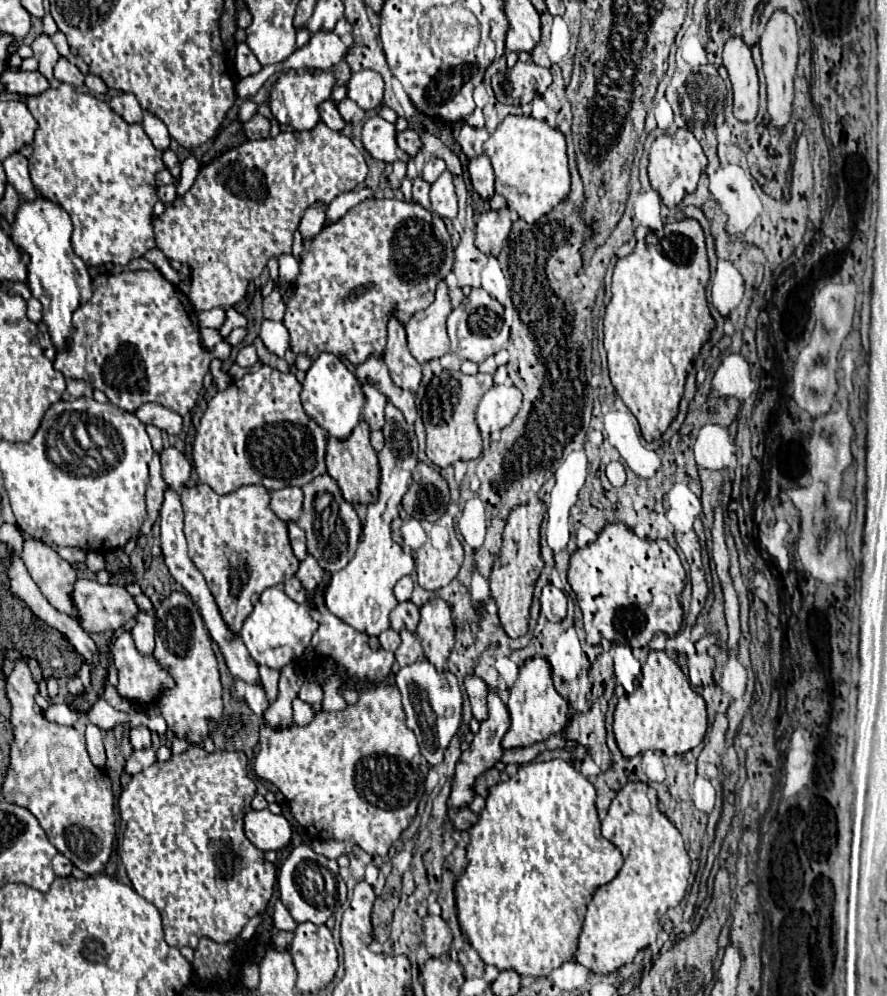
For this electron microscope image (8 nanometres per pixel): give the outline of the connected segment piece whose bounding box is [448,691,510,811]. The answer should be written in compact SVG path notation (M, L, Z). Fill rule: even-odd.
M490 691L490 695L488 695L488 713L490 713L488 719L480 723L480 731L474 735L474 739L472 739L472 743L470 743L470 749L466 749L466 751L460 755L458 763L456 763L456 773L454 773L452 789L450 789L450 797L448 797L448 809L450 809L450 811L460 809L460 807L468 807L470 801L474 799L474 795L476 795L476 793L474 793L474 783L476 783L476 779L478 779L484 771L488 771L490 767L494 767L496 761L502 759L502 745L500 745L500 741L502 741L504 733L506 733L508 727L510 727L510 713L508 713L506 705L500 701L500 697L498 697L494 691Z

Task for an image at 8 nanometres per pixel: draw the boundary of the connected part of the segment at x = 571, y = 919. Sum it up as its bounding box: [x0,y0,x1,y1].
[456,759,622,977]

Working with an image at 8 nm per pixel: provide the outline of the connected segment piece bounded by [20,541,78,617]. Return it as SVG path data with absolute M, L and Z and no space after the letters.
M26 541L20 559L50 605L60 613L78 617L78 609L74 607L70 595L76 581L72 565L42 541Z

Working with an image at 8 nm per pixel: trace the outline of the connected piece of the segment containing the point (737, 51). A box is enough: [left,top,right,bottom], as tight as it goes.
[724,37,758,121]

